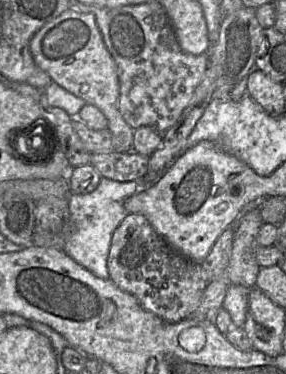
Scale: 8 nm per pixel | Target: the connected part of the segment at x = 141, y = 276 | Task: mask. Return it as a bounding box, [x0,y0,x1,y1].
[107,214,209,322]

